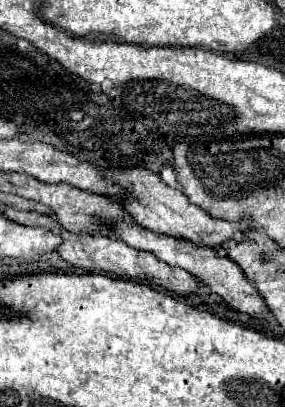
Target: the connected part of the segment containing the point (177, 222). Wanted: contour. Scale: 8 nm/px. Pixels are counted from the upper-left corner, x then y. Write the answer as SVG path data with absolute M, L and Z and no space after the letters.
M142 167L122 169L122 171L104 169L104 173L106 173L106 177L118 177L118 183L122 181L122 185L126 185L126 189L130 189L130 201L122 203L124 209L136 219L138 225L142 225L154 233L186 239L194 245L204 245L204 247L210 247L216 251L222 251L222 245L230 239L246 241L246 231L232 227L232 223L228 223L228 221L210 217L204 209L190 203L190 199L184 193L168 187L156 173L152 173L148 169L142 169Z

